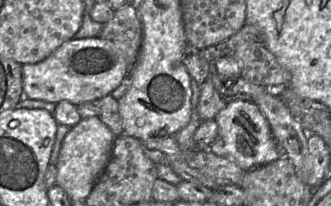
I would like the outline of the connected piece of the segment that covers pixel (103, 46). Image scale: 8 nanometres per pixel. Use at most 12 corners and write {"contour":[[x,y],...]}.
{"contour":[[71,39],[22,65],[24,97],[75,106],[126,75],[109,40]]}

